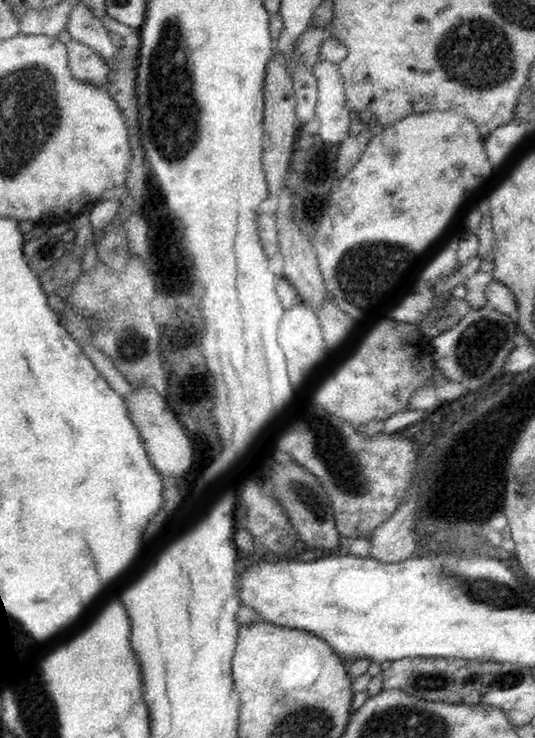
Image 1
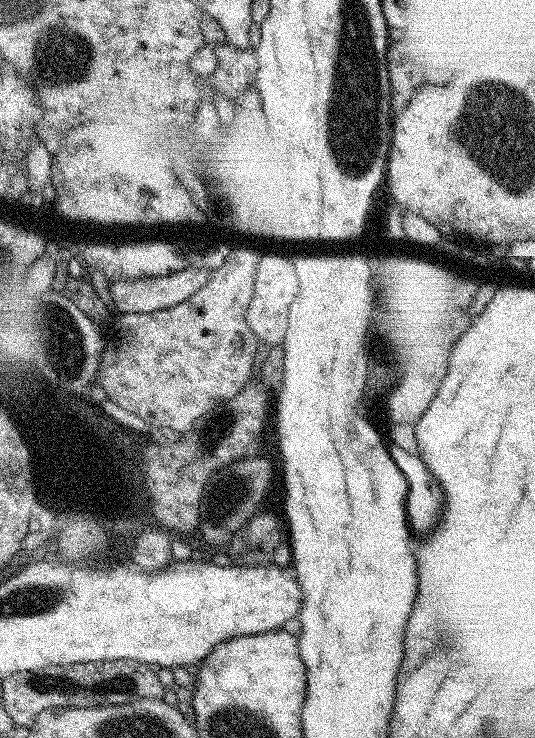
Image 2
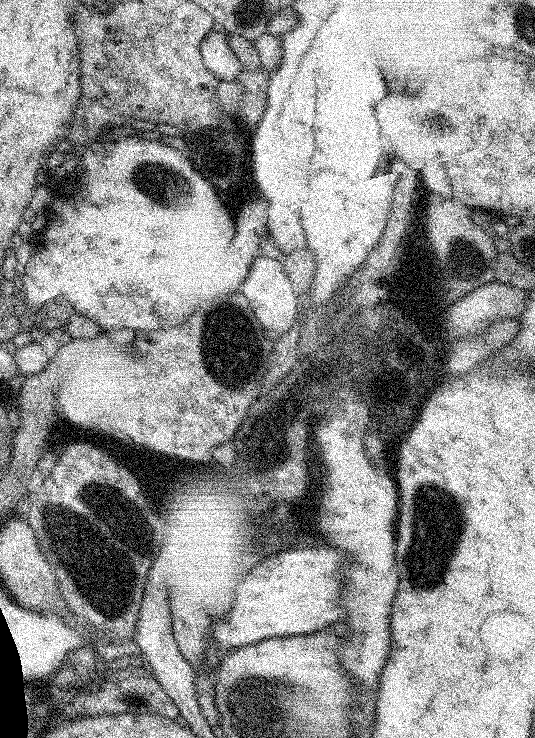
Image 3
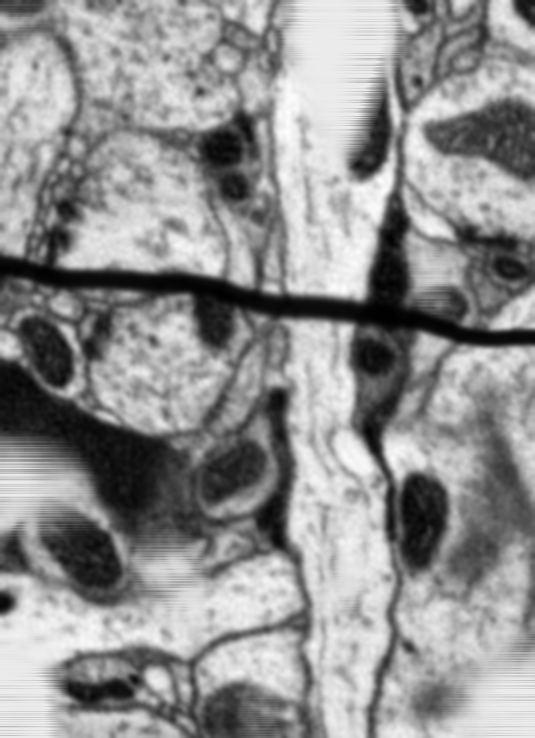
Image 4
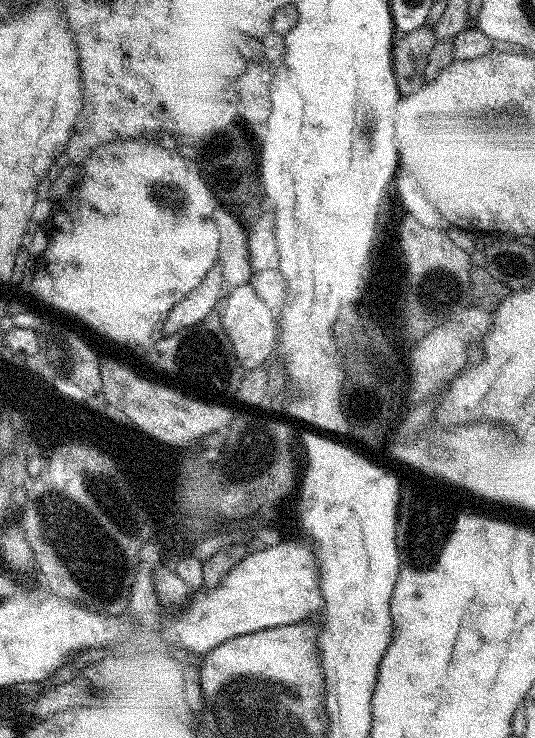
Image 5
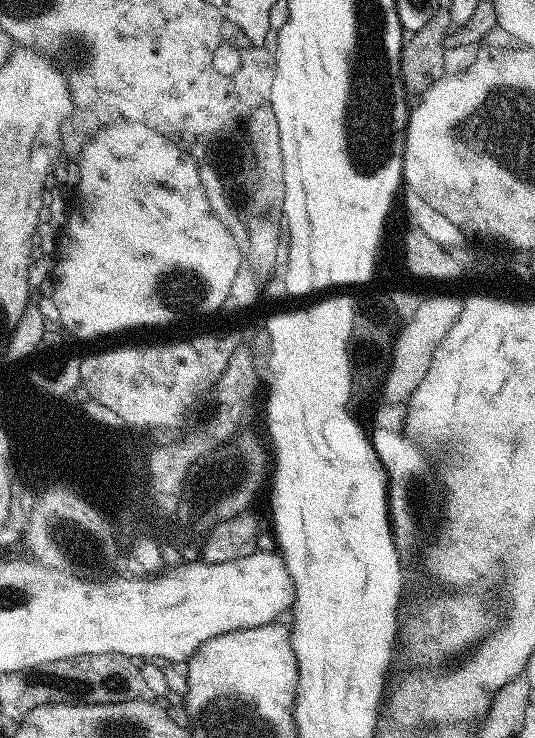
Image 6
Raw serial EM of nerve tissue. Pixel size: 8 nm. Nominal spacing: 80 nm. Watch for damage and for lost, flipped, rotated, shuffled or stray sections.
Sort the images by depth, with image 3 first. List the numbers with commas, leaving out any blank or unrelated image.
3, 5, 4, 6, 2, 1

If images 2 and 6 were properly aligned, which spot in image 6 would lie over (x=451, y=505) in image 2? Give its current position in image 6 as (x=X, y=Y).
(x=434, y=499)

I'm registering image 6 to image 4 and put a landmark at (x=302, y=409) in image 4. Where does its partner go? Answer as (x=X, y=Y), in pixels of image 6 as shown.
(x=298, y=403)

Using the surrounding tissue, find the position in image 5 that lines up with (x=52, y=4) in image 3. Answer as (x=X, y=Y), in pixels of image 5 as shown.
(x=62, y=9)

